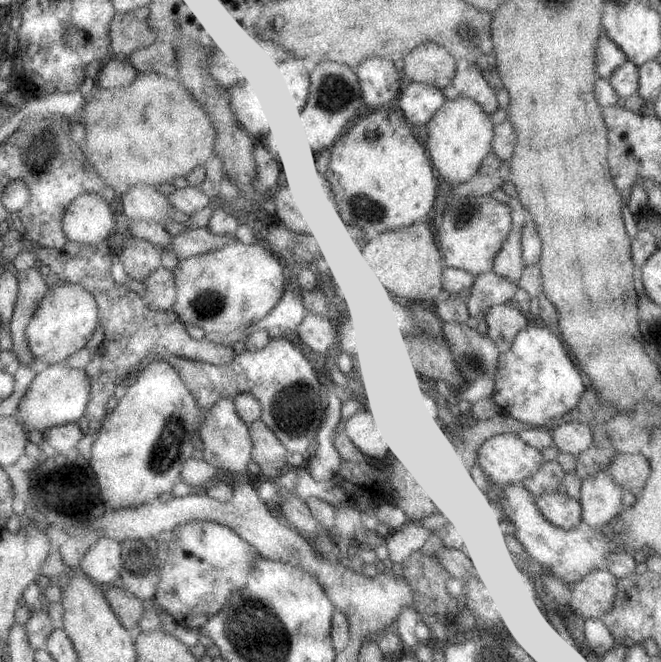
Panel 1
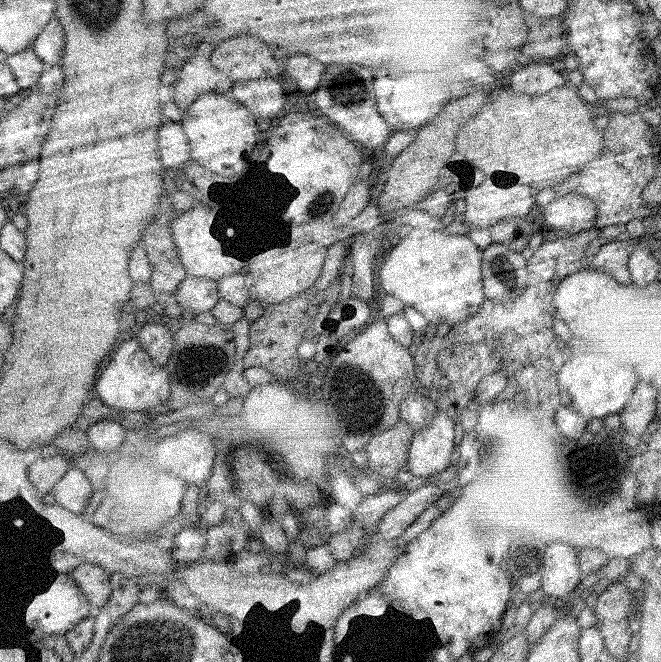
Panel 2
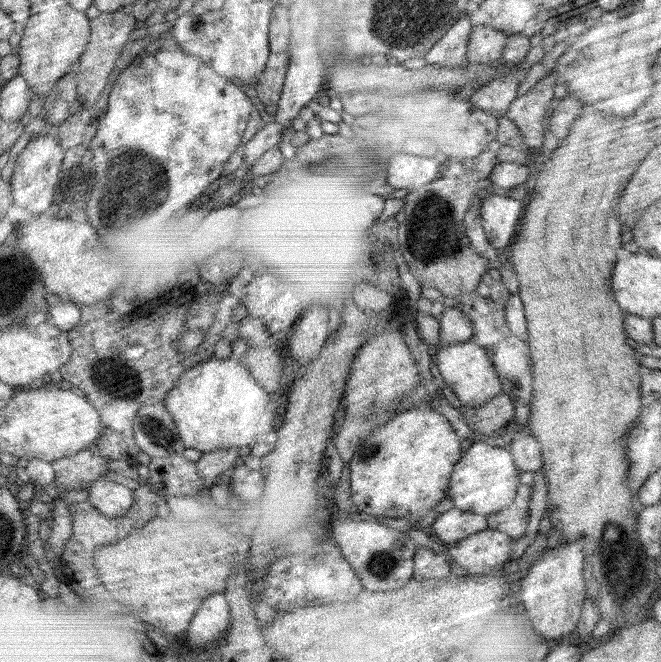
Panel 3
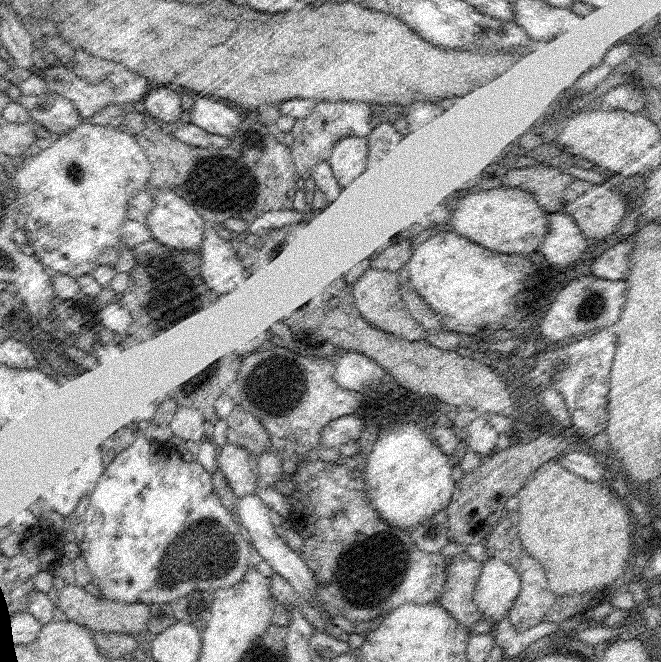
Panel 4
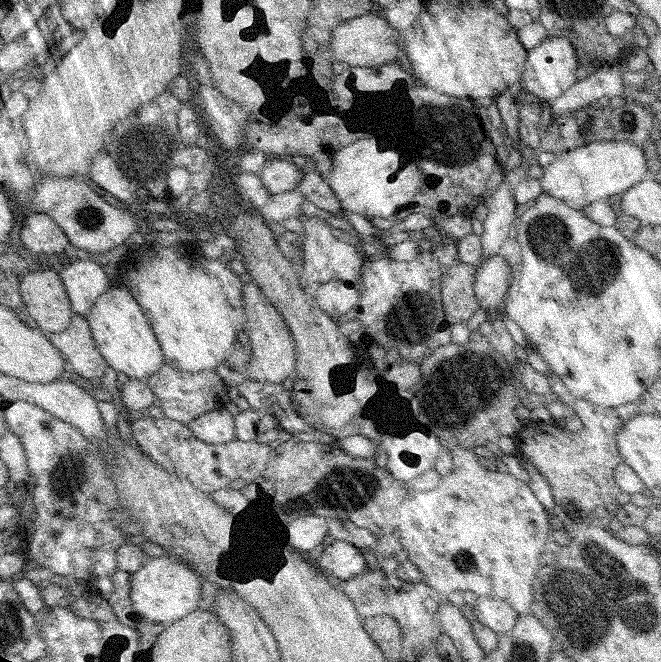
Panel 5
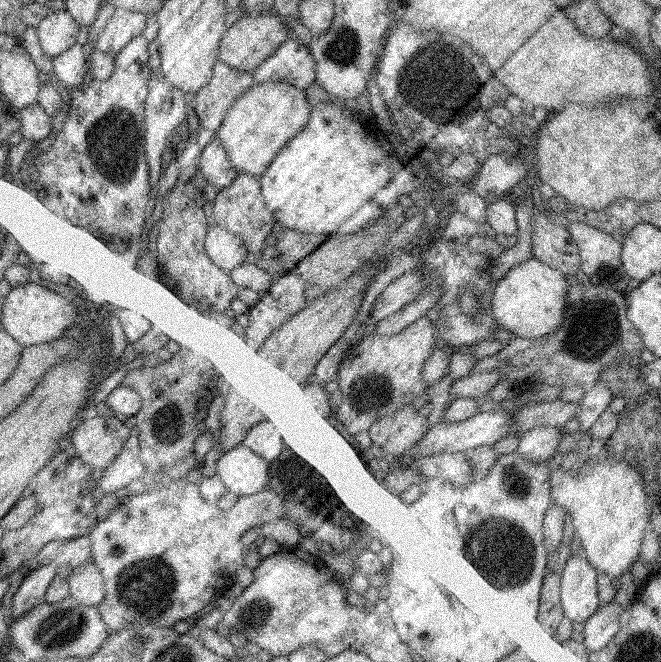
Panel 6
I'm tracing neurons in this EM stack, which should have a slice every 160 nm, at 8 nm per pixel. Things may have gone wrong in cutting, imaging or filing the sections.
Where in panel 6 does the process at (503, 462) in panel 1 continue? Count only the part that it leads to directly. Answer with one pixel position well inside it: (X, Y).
(240, 471)

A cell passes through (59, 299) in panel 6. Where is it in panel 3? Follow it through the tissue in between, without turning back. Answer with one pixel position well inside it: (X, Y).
(642, 284)

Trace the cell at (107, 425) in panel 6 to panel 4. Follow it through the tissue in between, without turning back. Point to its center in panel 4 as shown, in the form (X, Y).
(161, 103)

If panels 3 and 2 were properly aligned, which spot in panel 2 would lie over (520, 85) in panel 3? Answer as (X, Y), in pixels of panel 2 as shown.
(79, 527)

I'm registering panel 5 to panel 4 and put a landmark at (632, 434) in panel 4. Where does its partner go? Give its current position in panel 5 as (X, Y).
(139, 77)

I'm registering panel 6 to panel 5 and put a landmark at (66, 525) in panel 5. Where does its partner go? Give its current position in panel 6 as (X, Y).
(64, 169)

